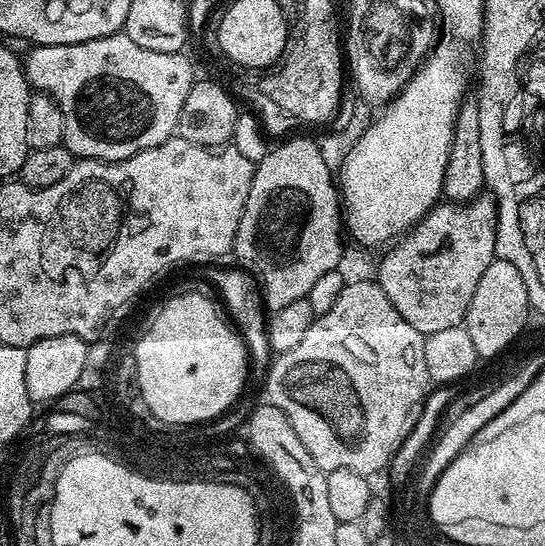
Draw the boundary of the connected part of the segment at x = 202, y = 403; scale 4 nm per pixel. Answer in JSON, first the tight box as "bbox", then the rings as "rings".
{"bbox":[140,292,250,425],"rings":[[[184,292],[166,301],[164,309],[153,318],[152,325],[143,329],[148,340],[140,344],[140,384],[144,384],[148,404],[156,408],[159,416],[182,420],[186,425],[202,425],[224,416],[239,401],[236,399],[244,388],[244,379],[250,376],[248,350],[240,339],[240,333],[222,315],[217,301],[209,296]]]}

